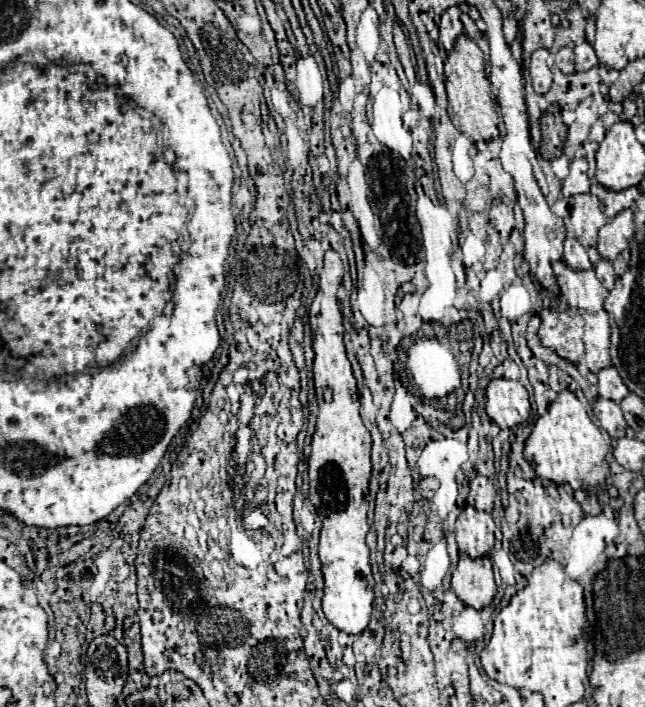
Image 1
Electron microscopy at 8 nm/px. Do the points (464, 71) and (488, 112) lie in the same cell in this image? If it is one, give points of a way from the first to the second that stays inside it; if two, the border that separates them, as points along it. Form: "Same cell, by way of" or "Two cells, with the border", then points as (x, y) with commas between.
Same cell, by way of (473, 93)

